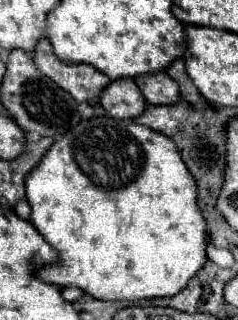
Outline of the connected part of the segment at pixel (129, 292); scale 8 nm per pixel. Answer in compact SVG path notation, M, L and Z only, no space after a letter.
M106 115L82 121L48 149L40 165L26 179L32 223L60 253L58 265L40 269L38 277L58 287L80 287L102 301L174 297L208 261L206 247L210 239L206 219L198 209L196 187L198 183L188 173L170 137L134 121L120 121Z

